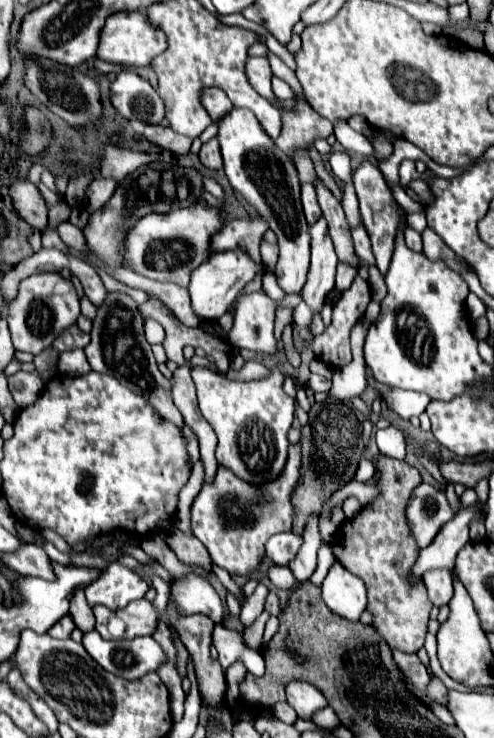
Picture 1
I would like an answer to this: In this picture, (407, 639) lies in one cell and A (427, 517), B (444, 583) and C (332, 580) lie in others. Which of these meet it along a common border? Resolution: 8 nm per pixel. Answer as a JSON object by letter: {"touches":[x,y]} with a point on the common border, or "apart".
{"A":{"touches":[407,517]},"B":{"touches":[427,592]},"C":{"touches":[357,577]}}

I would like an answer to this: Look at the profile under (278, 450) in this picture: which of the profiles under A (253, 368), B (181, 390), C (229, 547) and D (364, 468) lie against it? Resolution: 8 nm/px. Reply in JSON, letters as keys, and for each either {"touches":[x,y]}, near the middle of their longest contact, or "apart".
{"A":{"touches":[248,379]},"B":{"touches":[205,417]},"C":{"touches":[251,481]},"D":"apart"}

